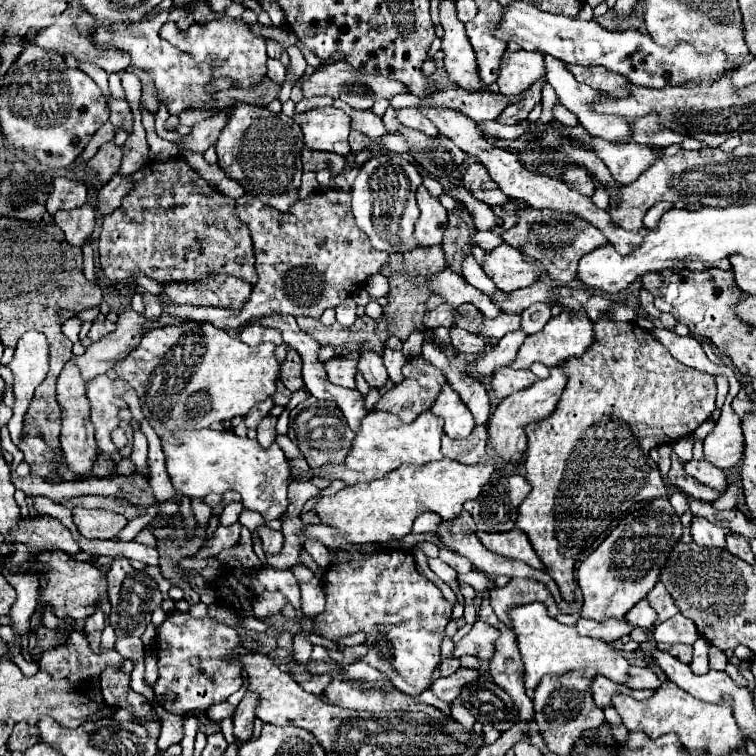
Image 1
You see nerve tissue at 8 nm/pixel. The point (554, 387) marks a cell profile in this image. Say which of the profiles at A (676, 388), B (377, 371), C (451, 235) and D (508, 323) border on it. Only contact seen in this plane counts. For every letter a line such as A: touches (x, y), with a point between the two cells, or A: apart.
A: touches (547, 416)
B: apart
C: apart
D: apart

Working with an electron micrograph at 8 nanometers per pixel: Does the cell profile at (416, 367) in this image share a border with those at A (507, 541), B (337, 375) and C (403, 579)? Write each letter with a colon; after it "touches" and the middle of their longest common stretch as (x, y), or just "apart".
A: apart
B: apart
C: apart

